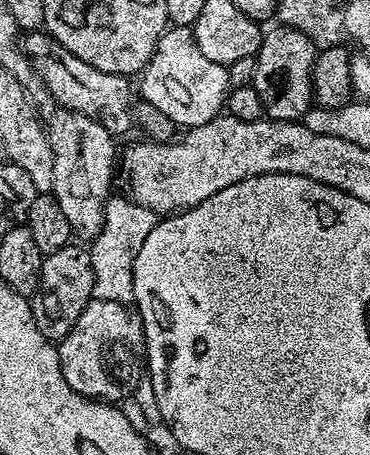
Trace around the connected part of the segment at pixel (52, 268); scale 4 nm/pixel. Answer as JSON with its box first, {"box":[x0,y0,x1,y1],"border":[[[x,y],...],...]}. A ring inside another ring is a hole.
{"box":[30,242,94,342],"border":[[[71,242],[44,257],[42,270],[38,273],[38,289],[30,300],[32,318],[36,318],[36,326],[40,334],[44,334],[51,342],[65,338],[76,322],[78,311],[94,296],[94,275],[89,251],[85,247],[77,246],[82,247]]]}

